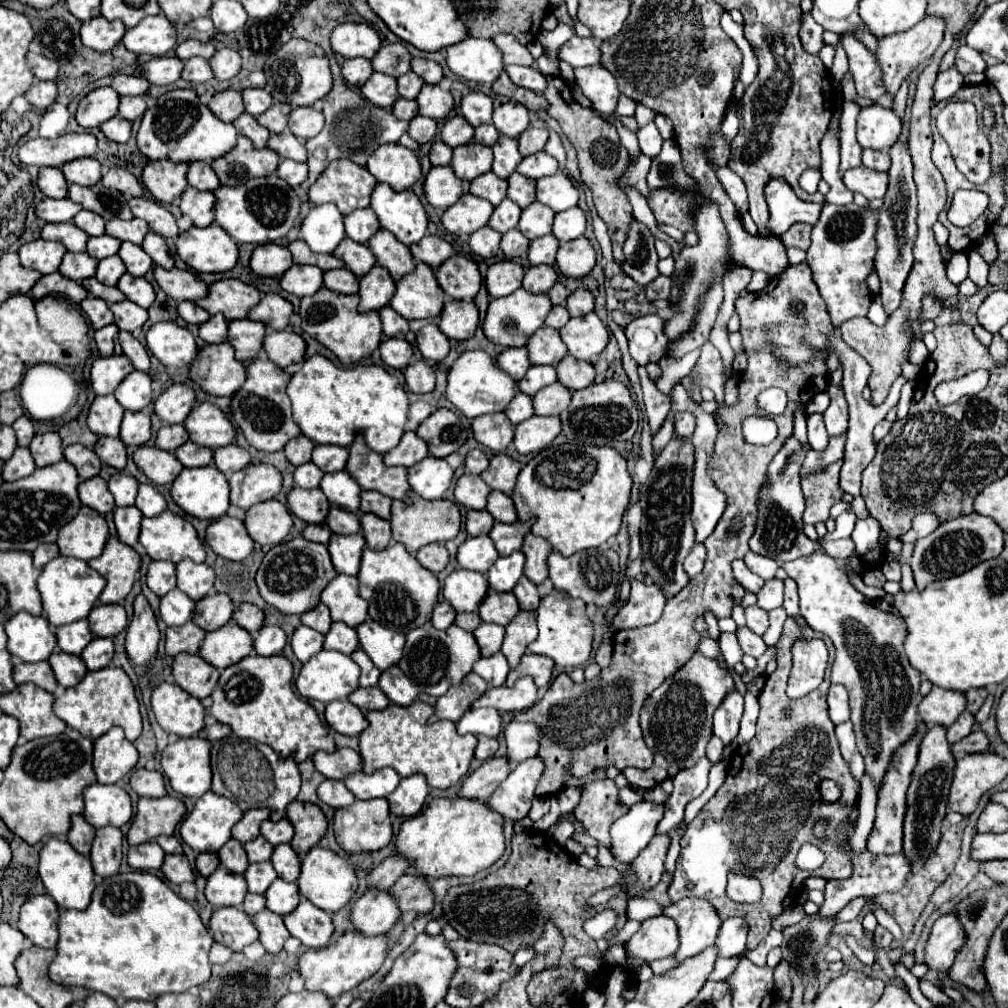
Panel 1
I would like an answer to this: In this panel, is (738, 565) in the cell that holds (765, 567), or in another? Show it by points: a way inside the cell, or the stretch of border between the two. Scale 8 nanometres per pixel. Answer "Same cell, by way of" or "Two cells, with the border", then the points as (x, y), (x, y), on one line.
Two cells, with the border (744, 559), (747, 568), (749, 568), (751, 572), (758, 574), (761, 578), (763, 578), (764, 581), (766, 581)

